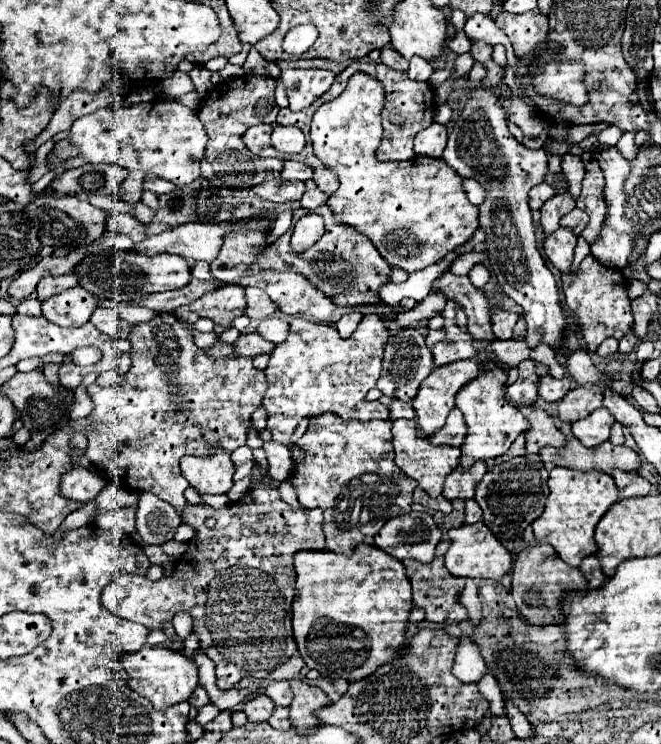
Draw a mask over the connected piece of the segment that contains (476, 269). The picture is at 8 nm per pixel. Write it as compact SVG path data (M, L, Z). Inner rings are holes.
M474 265L472 271L468 273L468 279L470 279L470 283L476 289L482 289L488 283L488 279L490 279L490 271L484 265Z

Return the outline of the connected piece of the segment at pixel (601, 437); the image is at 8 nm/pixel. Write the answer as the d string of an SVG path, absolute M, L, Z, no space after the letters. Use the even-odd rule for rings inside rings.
M600 407L592 411L586 419L580 419L572 425L572 433L576 439L580 439L586 447L598 447L600 443L610 439L610 427L614 425L614 417L608 413L606 407Z

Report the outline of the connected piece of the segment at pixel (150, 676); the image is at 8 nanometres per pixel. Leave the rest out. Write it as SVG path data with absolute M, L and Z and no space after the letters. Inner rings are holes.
M144 647L138 653L130 653L122 657L124 669L128 673L128 685L132 691L136 691L138 695L146 697L148 701L152 701L152 705L160 711L188 701L198 685L198 669L196 663L192 659L188 659L182 653L176 653L168 647Z

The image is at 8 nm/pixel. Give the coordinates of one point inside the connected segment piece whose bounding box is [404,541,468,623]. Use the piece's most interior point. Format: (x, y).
(435, 590)

